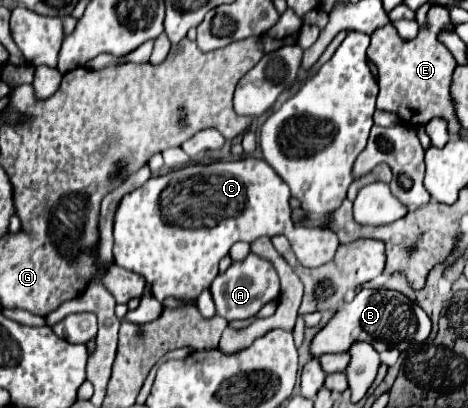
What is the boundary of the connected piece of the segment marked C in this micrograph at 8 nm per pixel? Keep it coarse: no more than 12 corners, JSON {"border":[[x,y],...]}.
{"border":[[255,157],[189,165],[121,199],[115,263],[159,301],[197,299],[237,241],[285,235],[305,267],[339,247],[293,225]]}

